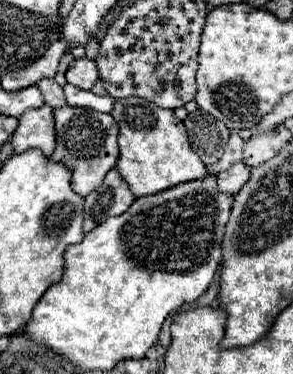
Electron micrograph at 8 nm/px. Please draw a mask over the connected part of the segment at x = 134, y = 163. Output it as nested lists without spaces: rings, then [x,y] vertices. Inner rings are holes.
[[[119,99],[115,101],[111,115],[121,127],[121,155],[117,161],[117,169],[121,177],[129,183],[135,197],[159,193],[173,185],[207,175],[207,167],[191,149],[183,121],[179,121],[171,109],[157,107],[155,103],[143,99]]]

